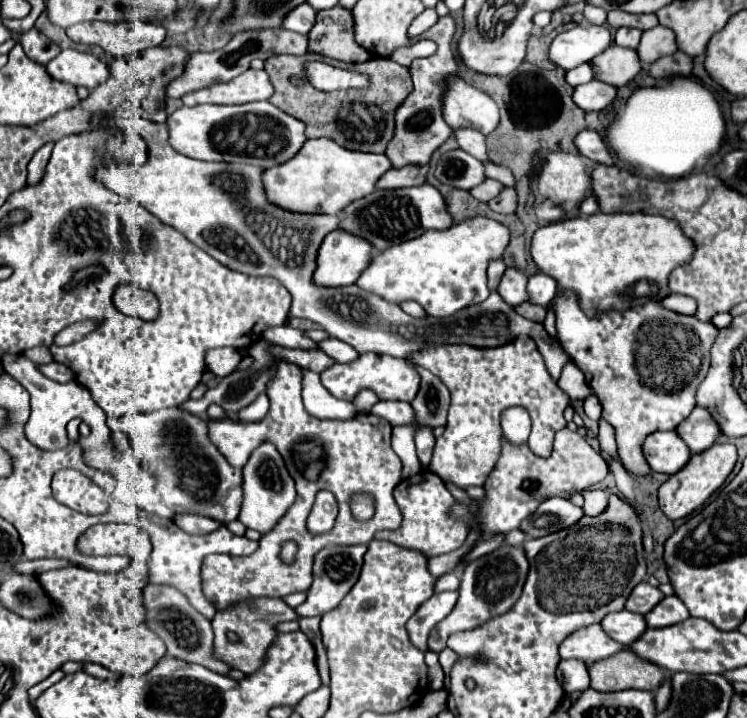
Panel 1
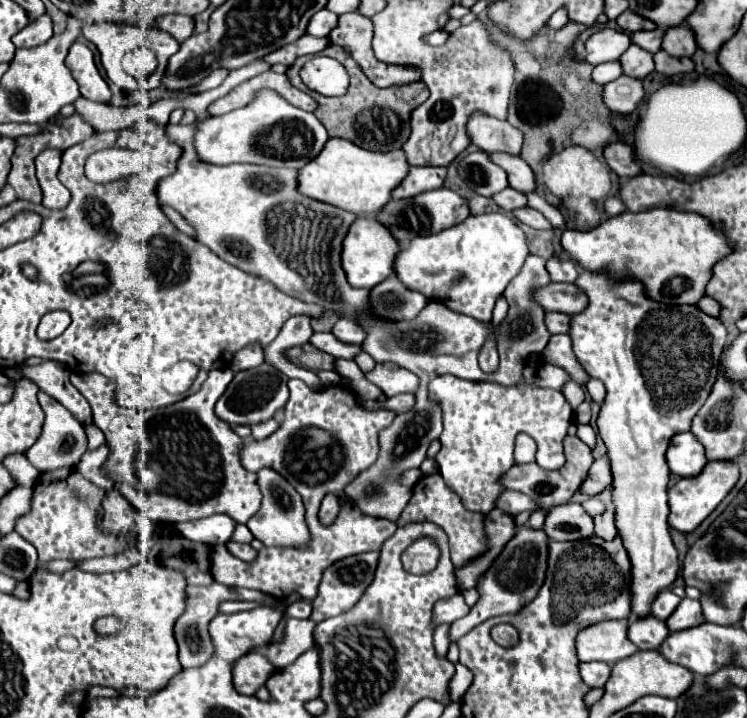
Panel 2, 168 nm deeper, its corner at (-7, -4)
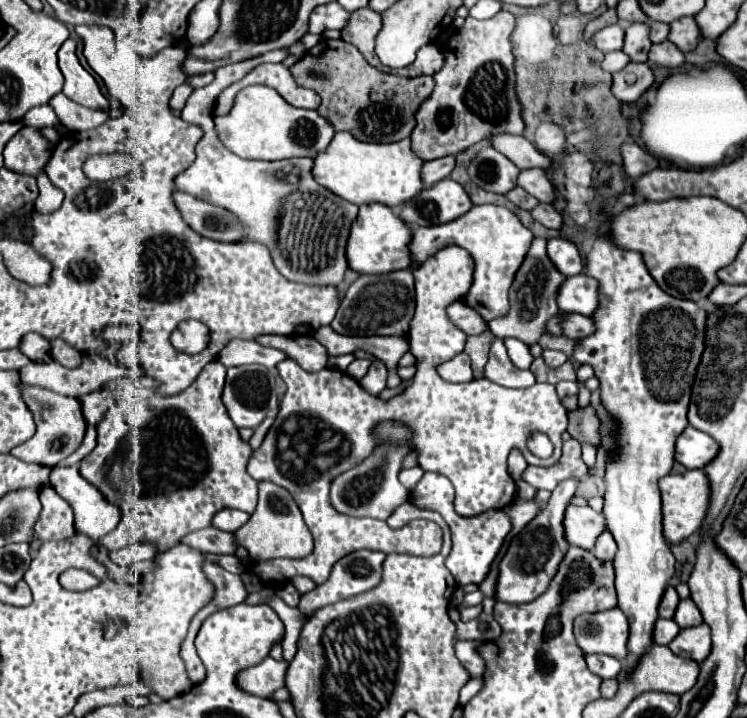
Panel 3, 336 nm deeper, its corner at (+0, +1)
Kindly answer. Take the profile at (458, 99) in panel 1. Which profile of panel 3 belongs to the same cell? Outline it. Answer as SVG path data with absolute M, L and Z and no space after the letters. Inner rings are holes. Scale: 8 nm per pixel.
M494 134L490 136L490 144L518 168L548 168L552 164L552 160L538 152L524 136Z

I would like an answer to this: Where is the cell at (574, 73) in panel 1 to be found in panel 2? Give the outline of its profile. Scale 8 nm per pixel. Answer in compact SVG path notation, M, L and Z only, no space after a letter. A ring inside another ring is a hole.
M611 61L611 63L601 63L593 69L593 81L595 83L609 83L609 81L615 81L617 77L623 75L623 67L619 61Z

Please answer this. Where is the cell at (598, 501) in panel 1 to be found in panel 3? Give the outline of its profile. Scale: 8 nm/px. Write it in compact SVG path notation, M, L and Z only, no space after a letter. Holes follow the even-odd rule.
M604 530L600 536L598 536L598 542L594 546L594 554L600 558L600 560L614 560L614 554L616 554L616 542L612 538L612 534L608 530Z

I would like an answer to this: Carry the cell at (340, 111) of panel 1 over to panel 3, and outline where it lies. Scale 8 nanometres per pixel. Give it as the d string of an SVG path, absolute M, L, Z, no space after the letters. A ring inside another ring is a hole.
M322 38L290 68L290 72L298 86L310 88L322 98L322 110L318 110L322 118L326 118L336 130L346 130L362 142L384 144L408 138L416 124L414 114L420 102L426 100L434 88L432 76L400 78L372 68L358 48L344 40ZM318 68L324 68L324 78L310 76L310 72Z

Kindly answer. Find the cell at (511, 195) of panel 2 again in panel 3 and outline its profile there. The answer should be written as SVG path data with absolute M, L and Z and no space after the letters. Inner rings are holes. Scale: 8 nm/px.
M516 188L516 190L508 192L506 198L508 198L512 204L516 204L518 208L522 208L522 210L532 210L532 208L538 204L538 200L536 200L534 196L526 194L526 190L522 190L522 188Z

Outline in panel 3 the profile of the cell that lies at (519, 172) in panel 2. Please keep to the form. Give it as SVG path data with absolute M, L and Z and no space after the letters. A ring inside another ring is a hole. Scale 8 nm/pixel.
M538 168L520 170L518 186L524 188L528 194L532 194L538 202L550 204L554 200L554 186L550 184L550 180L548 180L544 170L538 170Z

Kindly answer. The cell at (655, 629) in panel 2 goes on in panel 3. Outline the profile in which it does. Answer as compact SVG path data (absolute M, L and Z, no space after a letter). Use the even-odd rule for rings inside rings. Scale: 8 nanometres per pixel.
M658 618L656 626L654 626L654 644L668 644L676 634L680 632L678 624L674 620L664 620L664 618Z

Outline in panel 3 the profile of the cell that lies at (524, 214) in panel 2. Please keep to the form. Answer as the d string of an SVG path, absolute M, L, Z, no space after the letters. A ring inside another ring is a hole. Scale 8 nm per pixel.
M538 204L536 208L530 210L530 214L532 214L532 218L536 222L540 222L540 224L544 224L548 228L560 230L560 226L562 226L562 216L550 204Z

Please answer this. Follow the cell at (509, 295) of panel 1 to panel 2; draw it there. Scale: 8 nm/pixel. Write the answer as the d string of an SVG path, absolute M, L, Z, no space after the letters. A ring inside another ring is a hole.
M549 283L549 287L539 289L535 295L545 311L557 311L567 315L581 313L589 303L587 295L573 283Z

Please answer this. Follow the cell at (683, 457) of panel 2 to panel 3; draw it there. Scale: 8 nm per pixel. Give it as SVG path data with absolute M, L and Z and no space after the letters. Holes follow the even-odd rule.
M688 426L678 436L674 458L686 468L704 468L716 456L716 452L718 452L718 446L708 434Z

